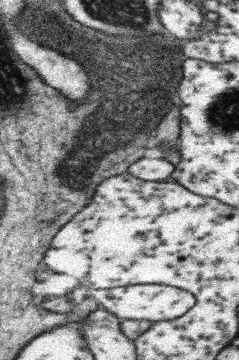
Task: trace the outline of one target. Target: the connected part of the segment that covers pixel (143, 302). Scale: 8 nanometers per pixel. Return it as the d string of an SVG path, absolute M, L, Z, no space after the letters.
M136 284L95 290L92 291L92 297L100 303L101 307L115 313L116 316L122 319L148 320L154 323L164 323L168 320L182 317L190 312L197 302L195 294L190 293L188 290L166 284Z

